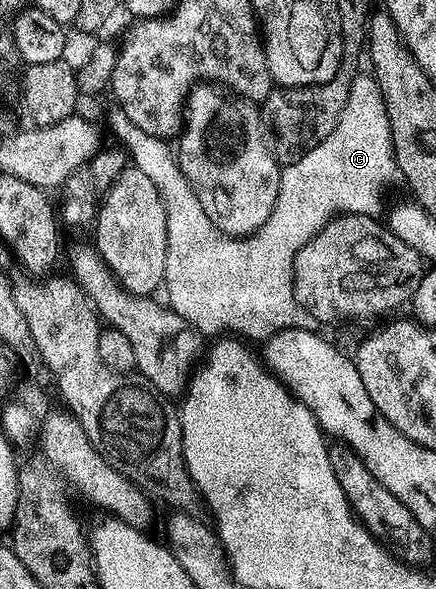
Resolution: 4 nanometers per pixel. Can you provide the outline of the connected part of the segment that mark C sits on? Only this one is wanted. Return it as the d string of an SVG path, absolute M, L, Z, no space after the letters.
M358 72L350 83L347 103L339 115L335 131L331 131L327 139L323 139L297 160L282 168L279 195L275 199L275 207L267 223L263 223L263 227L256 233L240 239L222 235L211 223L211 219L207 219L166 138L147 135L147 131L135 127L135 123L127 119L127 111L123 111L123 107L115 103L109 103L106 107L105 121L109 124L110 131L126 145L121 144L131 158L132 168L143 171L143 175L151 179L159 199L163 201L167 225L163 289L164 292L169 292L169 308L185 318L186 326L192 327L202 335L221 335L224 334L221 333L224 329L230 329L233 332L230 334L240 335L245 339L268 339L284 329L300 329L310 324L309 313L297 305L292 284L287 283L287 275L293 271L295 255L310 239L319 235L319 231L323 231L326 223L334 217L358 213L380 218L387 209L385 192L399 181L397 161L393 157L393 132L389 126L387 103L383 99L381 84L377 82L376 76L366 73Z

